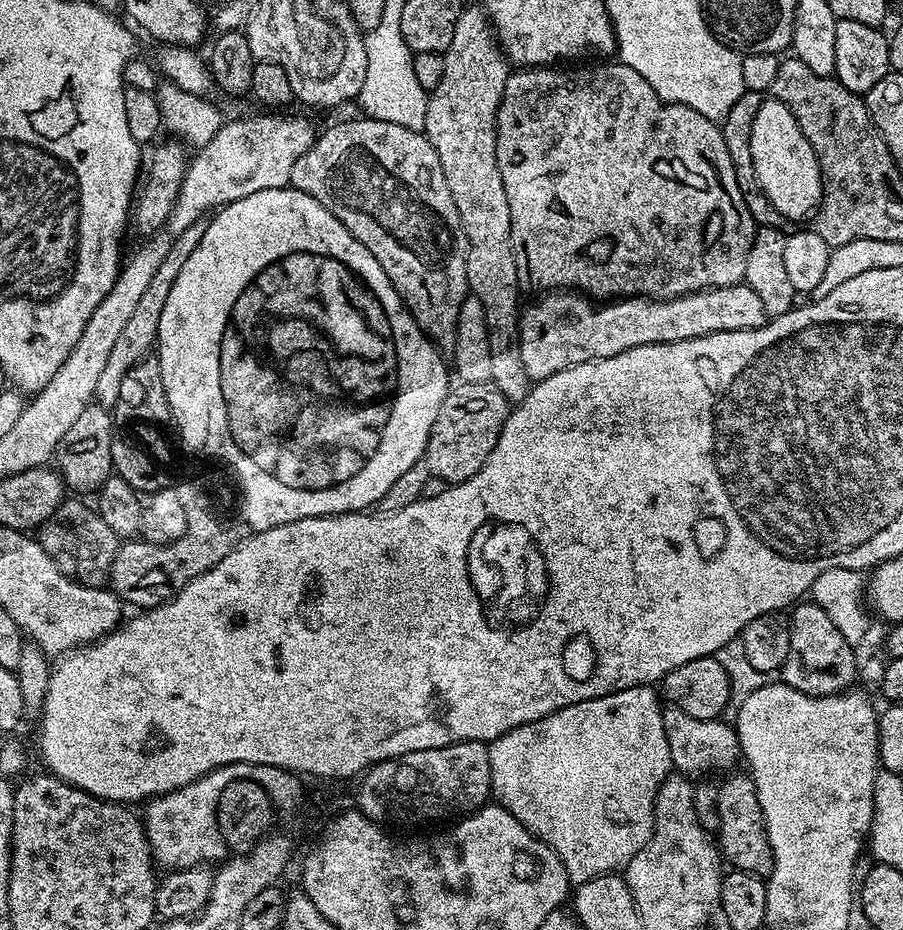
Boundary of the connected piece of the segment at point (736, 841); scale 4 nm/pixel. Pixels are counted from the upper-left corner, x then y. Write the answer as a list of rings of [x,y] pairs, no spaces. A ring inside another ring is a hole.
[[[728,774],[719,781],[716,789],[716,814],[718,816],[718,848],[723,859],[732,863],[738,872],[749,872],[767,878],[774,870],[774,854],[770,850],[770,838],[766,834],[762,806],[758,806],[758,794],[751,775]]]

